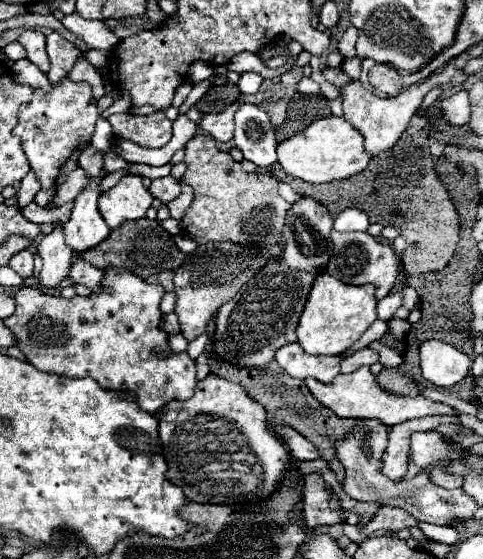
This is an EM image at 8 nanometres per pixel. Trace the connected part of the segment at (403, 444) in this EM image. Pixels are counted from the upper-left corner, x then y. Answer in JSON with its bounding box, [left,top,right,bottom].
[381,415,459,481]

